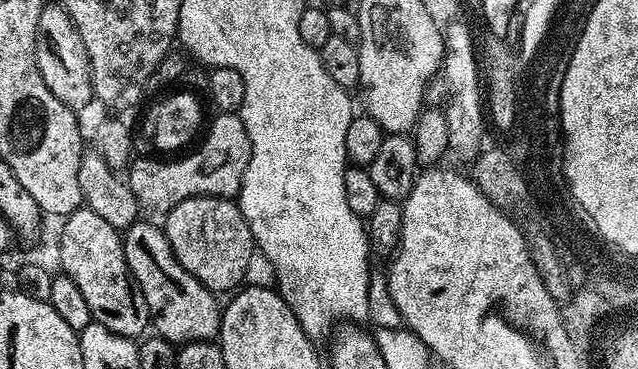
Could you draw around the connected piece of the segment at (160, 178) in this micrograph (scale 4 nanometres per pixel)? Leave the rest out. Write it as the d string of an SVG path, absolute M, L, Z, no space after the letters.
M218 113L215 116L210 132L209 127L205 132L206 140L202 144L199 142L191 155L171 158L174 159L171 163L135 158L129 164L128 182L139 208L165 213L180 205L180 201L188 201L197 195L214 195L217 199L237 196L252 157L252 145L241 114Z

